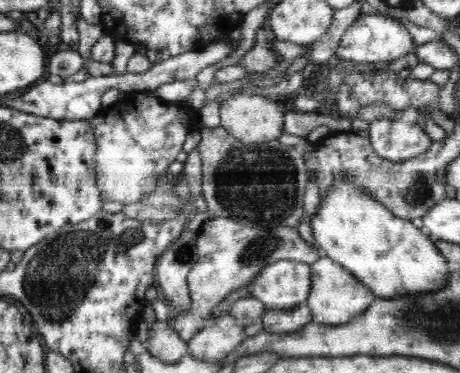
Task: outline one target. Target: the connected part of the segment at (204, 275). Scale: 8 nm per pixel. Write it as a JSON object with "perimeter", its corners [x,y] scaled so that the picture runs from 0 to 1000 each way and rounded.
{"perimeter":[[[454,582],[428,619],[428,705],[407,740],[415,823],[372,858],[374,882],[402,920],[454,863],[459,831],[520,769],[539,767],[578,710],[607,697],[641,697],[678,708],[700,686],[685,657],[672,657],[650,630],[646,609],[591,611],[522,601],[498,584]]]}

